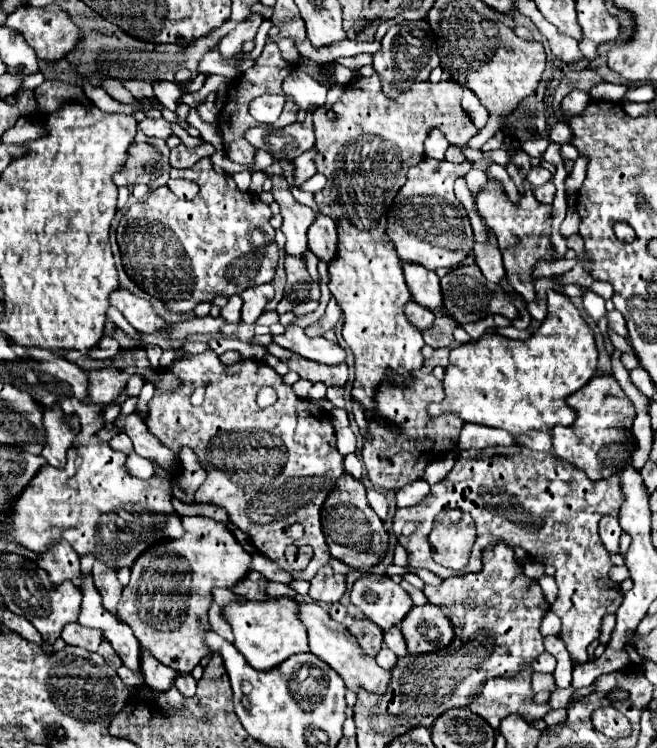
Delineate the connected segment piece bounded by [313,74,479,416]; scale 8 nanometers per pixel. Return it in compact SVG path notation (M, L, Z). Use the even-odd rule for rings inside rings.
M373 74L373 76L369 76L369 78L353 78L347 86L345 86L345 92L343 92L343 96L341 96L341 100L333 106L333 112L335 112L335 118L329 118L327 114L325 114L325 110L323 108L317 108L317 110L313 110L313 128L315 128L315 136L317 136L317 142L315 142L315 146L317 146L317 158L315 158L315 166L317 166L317 172L321 172L325 178L327 178L327 186L325 186L325 190L323 192L317 192L315 194L315 198L317 198L317 204L319 204L319 210L323 212L323 214L331 214L331 218L337 222L337 232L339 232L339 242L337 242L337 258L333 258L333 262L329 262L329 290L331 290L331 294L333 294L333 298L339 302L339 306L341 306L341 310L343 310L343 318L345 318L345 324L343 324L343 340L347 342L347 346L351 348L351 352L353 352L353 356L355 356L355 382L353 382L353 390L351 390L351 396L355 398L355 400L359 400L361 402L361 406L363 406L363 410L369 410L369 412L373 412L373 416L377 416L377 412L375 412L375 408L373 408L373 390L383 382L383 374L385 374L385 368L391 368L391 370L395 370L399 376L403 376L403 378L411 378L411 370L417 370L417 368L421 368L423 366L423 356L421 356L421 348L423 348L423 338L421 338L421 332L407 320L407 316L405 316L405 312L403 312L403 306L405 306L405 302L411 298L411 294L409 294L409 288L407 288L407 284L405 284L405 278L403 278L403 268L401 268L401 260L397 258L397 252L393 250L393 242L389 242L389 238L387 238L387 234L385 234L385 226L387 226L387 214L389 212L385 212L385 210L389 210L389 206L393 206L393 198L397 196L397 190L403 186L403 182L405 182L405 174L407 174L407 170L409 170L409 166L413 166L413 164L417 164L421 158L423 158L423 142L425 142L425 138L427 138L427 134L429 134L429 130L431 128L441 128L443 132L445 132L445 136L447 136L447 140L451 142L451 144L457 144L457 146L465 146L477 132L479 132L479 128L475 128L475 124L471 122L471 118L467 116L467 112L461 108L461 94L463 94L463 88L461 86L457 86L457 84L453 84L453 82L439 82L439 84L433 84L433 82L415 82L409 90L405 90L405 94L399 94L397 98L389 98L383 90L381 90L381 76L377 76L377 74ZM367 174L367 184L361 184L361 176L365 176Z

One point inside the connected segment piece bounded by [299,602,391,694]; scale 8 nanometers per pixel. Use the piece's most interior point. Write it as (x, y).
(330, 640)

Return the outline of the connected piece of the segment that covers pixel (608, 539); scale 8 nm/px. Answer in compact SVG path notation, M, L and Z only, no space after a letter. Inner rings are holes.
M603 516L599 522L599 536L607 548L607 552L617 554L619 552L619 536L621 536L621 526L615 516Z

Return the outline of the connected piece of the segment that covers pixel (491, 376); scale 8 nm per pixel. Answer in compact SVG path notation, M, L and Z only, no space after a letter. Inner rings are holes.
M549 290L547 292L547 316L543 324L533 332L533 336L525 342L511 340L495 332L495 328L487 330L479 340L465 342L451 350L449 366L445 368L445 400L439 404L429 404L429 414L437 416L443 412L457 414L465 422L503 428L513 436L519 436L529 430L551 430L555 424L571 426L575 422L575 412L565 404L565 398L585 386L595 374L597 366L597 348L593 332L587 322L581 318L581 312L575 308L569 296L563 292Z

